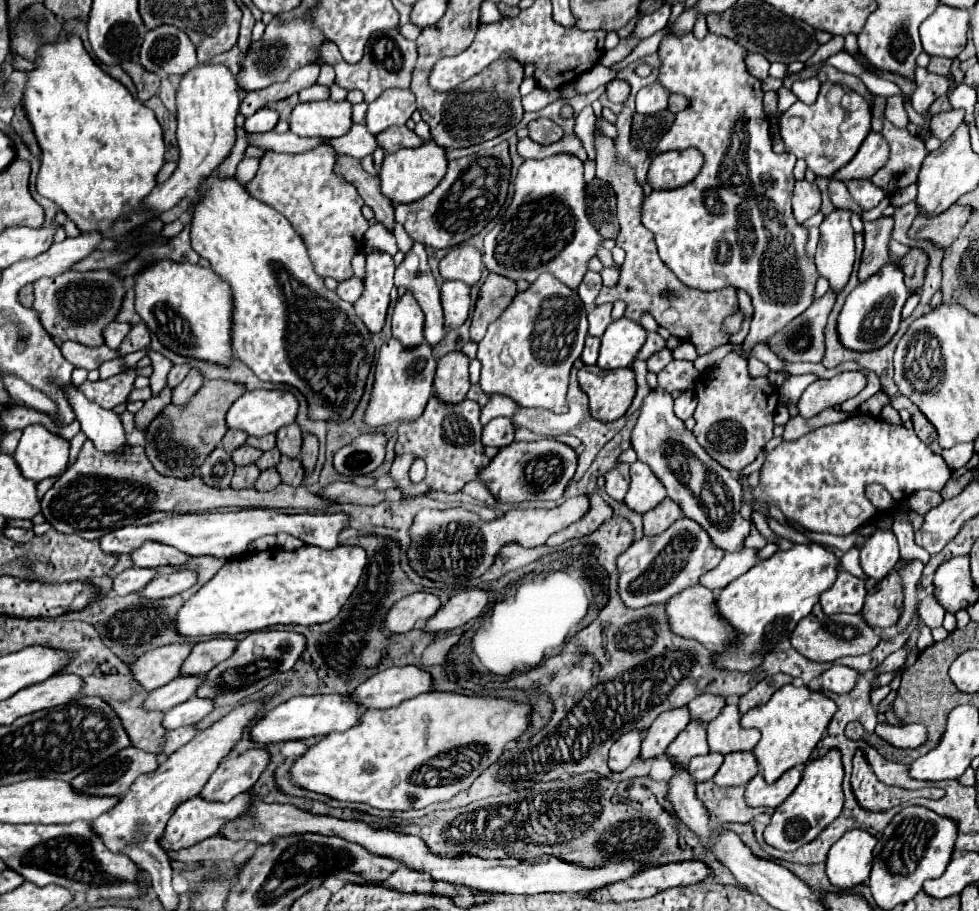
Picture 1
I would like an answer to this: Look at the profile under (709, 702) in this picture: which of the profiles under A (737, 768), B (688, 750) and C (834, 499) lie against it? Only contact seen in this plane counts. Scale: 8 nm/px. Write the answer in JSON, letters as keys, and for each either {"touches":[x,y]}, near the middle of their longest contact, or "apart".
{"A":"apart","B":{"touches":[699,720]},"C":"apart"}

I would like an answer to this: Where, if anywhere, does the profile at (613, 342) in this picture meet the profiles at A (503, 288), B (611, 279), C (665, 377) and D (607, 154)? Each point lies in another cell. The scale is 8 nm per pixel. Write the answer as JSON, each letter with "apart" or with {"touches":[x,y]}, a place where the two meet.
{"A":"apart","B":"apart","C":"apart","D":{"touches":[629,319]}}

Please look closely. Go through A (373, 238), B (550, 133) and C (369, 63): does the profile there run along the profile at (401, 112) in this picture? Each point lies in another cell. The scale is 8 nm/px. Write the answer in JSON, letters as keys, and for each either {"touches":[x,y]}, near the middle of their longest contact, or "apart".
{"A":"apart","B":"apart","C":{"touches":[387,89]}}

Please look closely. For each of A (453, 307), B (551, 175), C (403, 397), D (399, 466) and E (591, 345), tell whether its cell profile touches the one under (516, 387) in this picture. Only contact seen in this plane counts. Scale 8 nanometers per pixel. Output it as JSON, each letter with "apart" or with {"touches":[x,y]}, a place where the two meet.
{"A":"apart","B":{"touches":[555,278]},"C":"apart","D":"apart","E":{"touches":[583,346]}}

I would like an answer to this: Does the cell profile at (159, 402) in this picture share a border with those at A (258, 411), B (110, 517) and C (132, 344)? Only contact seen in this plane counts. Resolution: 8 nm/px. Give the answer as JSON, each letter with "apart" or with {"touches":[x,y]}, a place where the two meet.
{"A":{"touches":[244,430]},"B":{"touches":[211,485]},"C":"apart"}

